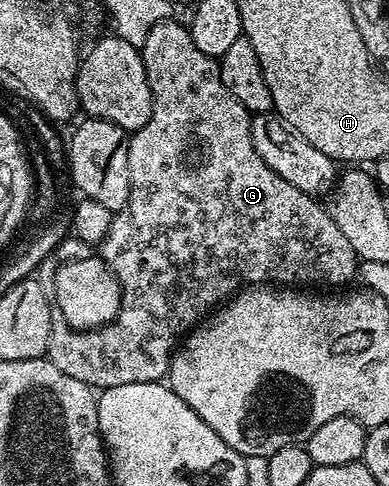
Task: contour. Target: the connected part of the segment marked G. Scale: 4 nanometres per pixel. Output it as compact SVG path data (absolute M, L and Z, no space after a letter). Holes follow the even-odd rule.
M168 20L154 26L149 31L149 36L145 36L145 44L141 47L145 72L151 89L151 99L153 99L153 112L146 124L140 130L134 131L127 139L129 144L129 184L131 185L129 200L126 201L125 208L114 213L110 230L99 244L99 249L101 249L99 256L107 263L122 290L119 311L110 323L94 330L73 332L69 323L60 316L52 317L50 322L49 344L45 355L47 361L53 363L57 368L61 368L61 372L65 372L65 376L73 376L73 380L81 380L81 384L92 388L106 388L117 384L163 382L166 379L167 371L171 368L171 356L176 349L177 340L182 339L200 319L210 315L221 303L250 284L280 284L287 288L343 288L348 285L346 282L351 277L356 277L361 263L361 259L355 254L349 240L345 238L344 233L331 218L330 209L326 205L323 207L319 203L318 197L301 192L301 188L293 188L293 184L289 184L289 180L281 180L281 176L277 172L273 172L273 168L269 168L269 164L265 164L265 160L261 160L261 156L257 156L257 148L253 148L251 139L253 115L239 105L237 96L233 96L233 92L229 92L229 88L225 88L219 75L218 61L201 52L201 49L194 44L188 27L184 23L175 21ZM189 125L192 125L195 131L199 131L211 153L211 159L208 159L207 166L198 169L188 168L182 163L178 163L175 155L179 143L183 142L186 136Z

